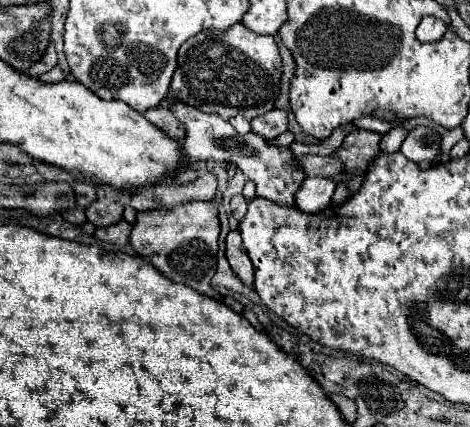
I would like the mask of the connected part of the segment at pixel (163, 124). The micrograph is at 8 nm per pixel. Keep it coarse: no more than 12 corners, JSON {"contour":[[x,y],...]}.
{"contour":[[157,105],[145,119],[167,137],[185,139],[183,125],[167,107]]}

